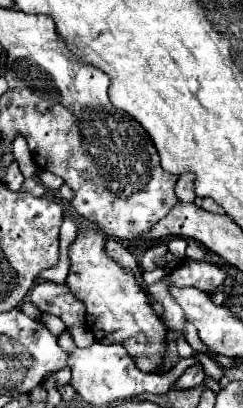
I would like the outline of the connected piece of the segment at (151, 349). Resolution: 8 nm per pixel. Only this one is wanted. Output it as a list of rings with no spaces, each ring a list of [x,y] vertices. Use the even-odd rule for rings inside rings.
[[[79,230],[75,242],[69,246],[71,268],[67,286],[87,306],[87,328],[95,334],[97,342],[121,344],[133,356],[143,372],[153,372],[165,354],[165,324],[155,316],[149,298],[135,284],[133,274],[125,272],[117,262],[105,254],[105,238],[99,230]]]

